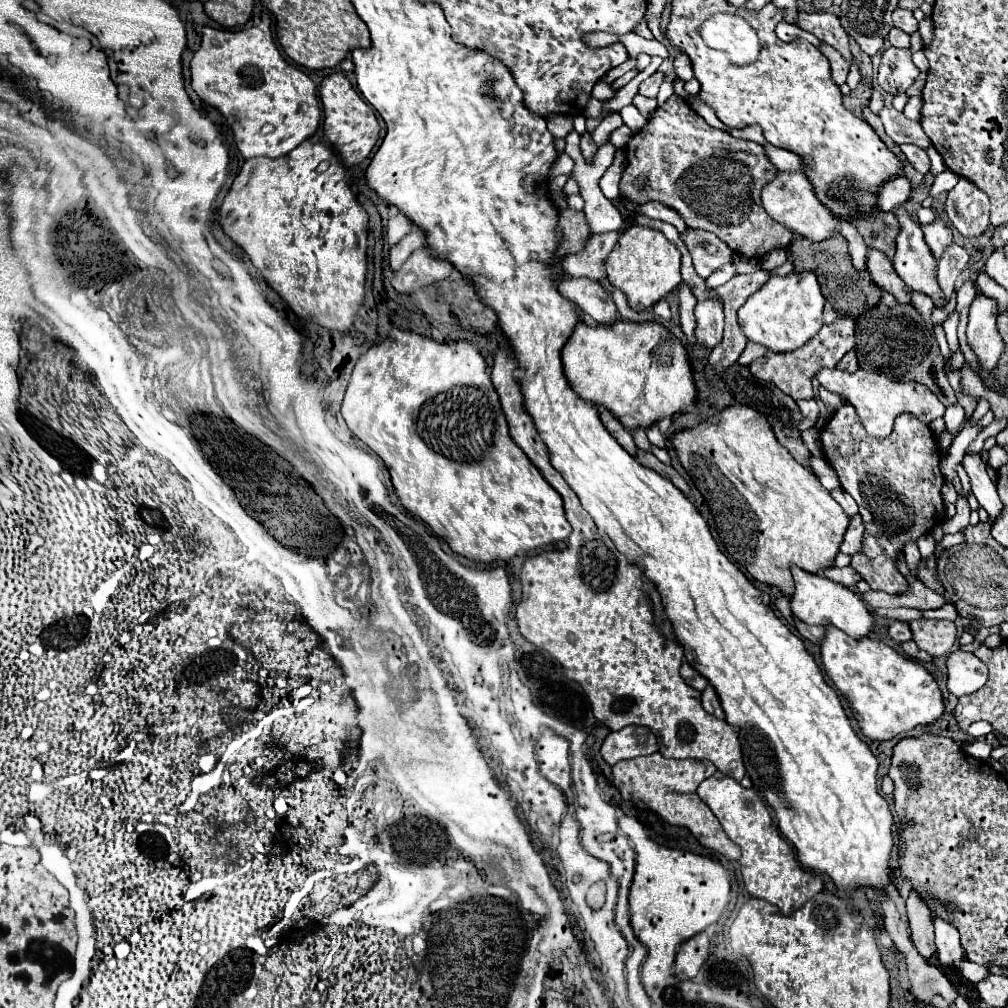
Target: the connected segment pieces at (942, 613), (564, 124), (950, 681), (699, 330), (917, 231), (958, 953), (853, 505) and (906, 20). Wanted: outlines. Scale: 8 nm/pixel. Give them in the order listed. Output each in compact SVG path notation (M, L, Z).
M945 603L941 609L924 611L923 618L949 619L949 621L955 621L957 619L957 611L955 611L955 607L951 603Z
M555 115L555 117L547 119L547 127L549 127L549 131L557 139L565 139L569 135L569 131L573 129L573 119L571 117L559 117L559 115Z
M955 651L947 657L947 689L955 697L963 697L981 689L985 681L985 663L981 663L973 653Z
M707 299L695 305L695 337L701 345L713 349L723 337L723 305L721 301Z
M899 207L895 211L899 223L901 223L901 233L897 237L897 253L895 253L895 259L893 259L893 267L897 271L897 275L913 289L913 291L919 291L923 295L927 295L935 307L943 309L945 307L945 295L937 283L937 259L933 257L929 245L925 243L925 237L923 237L923 231L921 231L921 225L915 223L907 211L903 207Z
M935 919L935 947L941 965L959 967L959 963L965 957L957 929L951 923L945 923L943 919Z
M841 487L832 490L830 493L849 517L852 517L858 513L857 503Z
M895 9L893 11L893 27L897 27L897 29L905 31L907 35L911 35L911 33L917 31L917 21L915 21L911 11L907 11L907 9Z

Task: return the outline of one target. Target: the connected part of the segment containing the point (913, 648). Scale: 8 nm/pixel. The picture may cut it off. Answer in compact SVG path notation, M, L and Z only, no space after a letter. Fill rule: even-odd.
M907 641L907 643L901 643L901 649L911 657L911 659L917 659L917 661L931 661L931 655L927 655L927 653L923 653L917 645L915 645L915 641Z

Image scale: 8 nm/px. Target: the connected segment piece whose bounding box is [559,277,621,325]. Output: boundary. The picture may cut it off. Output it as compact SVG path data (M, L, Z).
M565 277L559 283L559 291L569 301L577 303L599 325L613 325L617 319L621 319L613 299L609 297L609 293L599 281L585 279L585 277L579 279Z

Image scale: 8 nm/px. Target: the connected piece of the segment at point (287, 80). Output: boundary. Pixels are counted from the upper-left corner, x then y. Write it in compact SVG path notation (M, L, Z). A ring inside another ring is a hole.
M269 21L245 31L203 27L201 47L191 59L191 77L193 91L217 107L231 125L237 151L243 157L283 157L309 139L321 123L315 83L283 59Z

